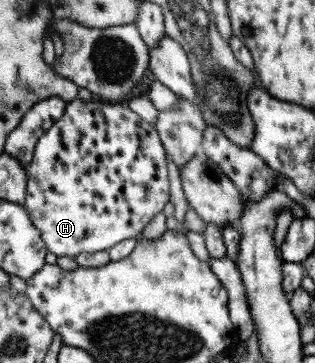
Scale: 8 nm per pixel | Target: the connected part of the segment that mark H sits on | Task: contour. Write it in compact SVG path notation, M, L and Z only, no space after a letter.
M79 98L66 102L64 113L38 138L33 149L31 162L25 167L26 185L23 208L31 224L38 230L40 240L46 251L56 257L76 257L78 254L93 254L96 251L108 250L112 245L124 239L135 238L142 228L168 203L168 177L166 176L165 149L157 131L152 124L137 117L124 105L105 102L81 101Z

